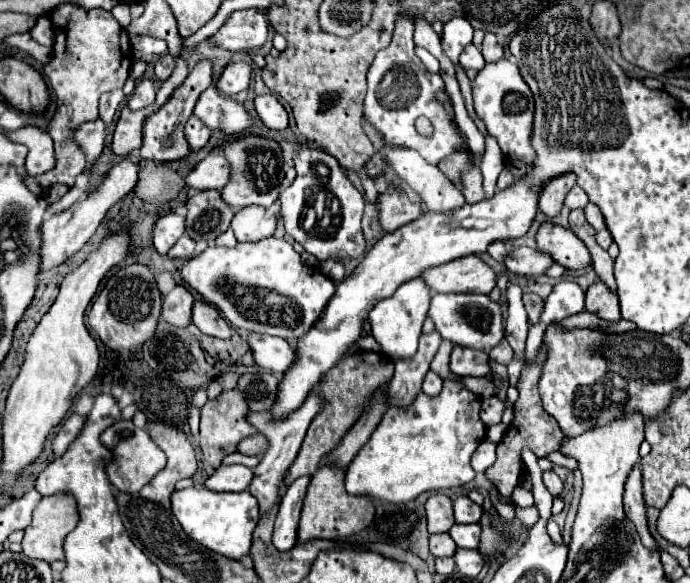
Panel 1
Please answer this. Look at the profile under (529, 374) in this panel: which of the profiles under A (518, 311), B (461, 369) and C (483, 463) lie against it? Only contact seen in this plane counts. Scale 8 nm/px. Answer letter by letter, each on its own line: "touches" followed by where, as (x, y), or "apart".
A: touches (519, 374)
B: apart
C: touches (495, 459)

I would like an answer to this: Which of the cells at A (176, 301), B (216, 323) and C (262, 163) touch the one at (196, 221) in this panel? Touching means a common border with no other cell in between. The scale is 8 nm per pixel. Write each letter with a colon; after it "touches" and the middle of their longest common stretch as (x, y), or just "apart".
A: apart
B: apart
C: touches (225, 201)

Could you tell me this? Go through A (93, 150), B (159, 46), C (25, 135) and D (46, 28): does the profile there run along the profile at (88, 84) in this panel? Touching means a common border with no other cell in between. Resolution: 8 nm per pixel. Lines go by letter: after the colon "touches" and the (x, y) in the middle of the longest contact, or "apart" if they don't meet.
A: touches (77, 143)
B: touches (130, 48)
C: touches (54, 155)
D: touches (53, 29)

